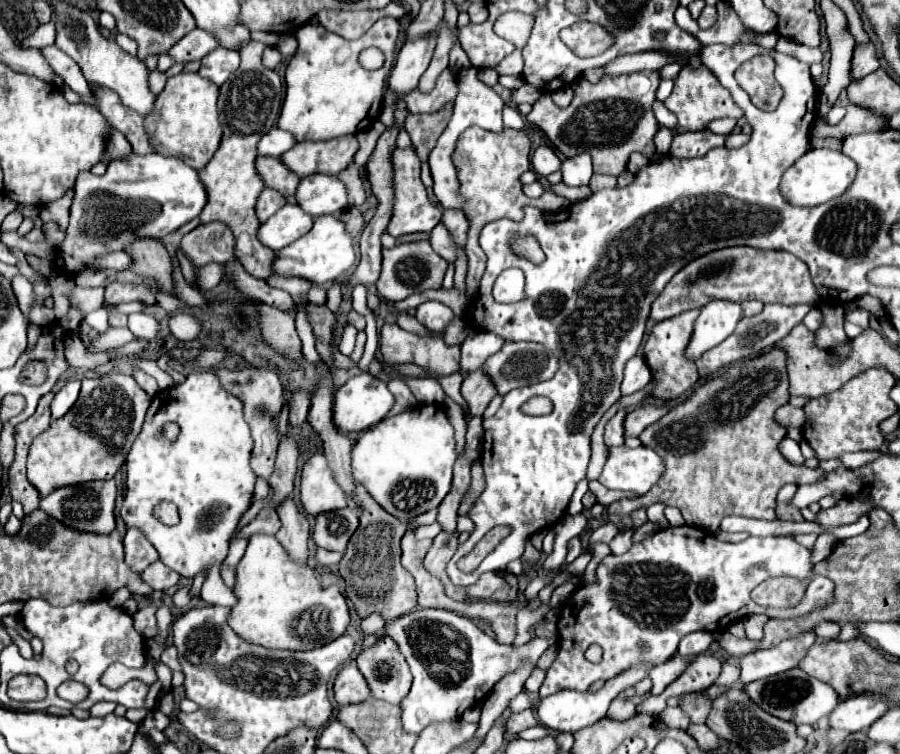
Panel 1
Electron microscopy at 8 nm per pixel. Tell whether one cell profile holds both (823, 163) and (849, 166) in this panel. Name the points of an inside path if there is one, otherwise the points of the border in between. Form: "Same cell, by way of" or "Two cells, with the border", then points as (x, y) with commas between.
Same cell, by way of (834, 169)

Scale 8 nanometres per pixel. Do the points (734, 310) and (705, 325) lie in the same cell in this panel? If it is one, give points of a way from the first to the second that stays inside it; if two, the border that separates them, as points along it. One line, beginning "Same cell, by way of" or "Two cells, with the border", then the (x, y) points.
Same cell, by way of (706, 326)

